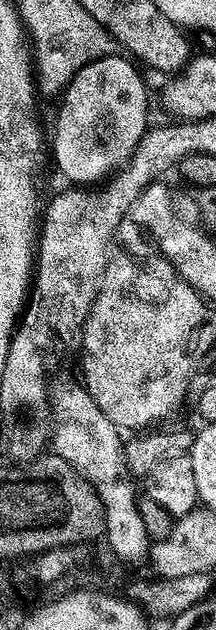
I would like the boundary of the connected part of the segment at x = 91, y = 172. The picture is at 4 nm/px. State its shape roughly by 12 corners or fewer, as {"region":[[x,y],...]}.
{"region":[[137,64],[74,74],[50,135],[69,184],[128,164],[148,130]]}

